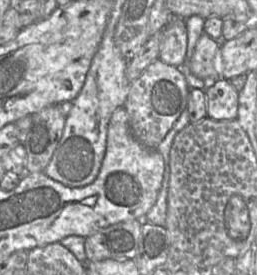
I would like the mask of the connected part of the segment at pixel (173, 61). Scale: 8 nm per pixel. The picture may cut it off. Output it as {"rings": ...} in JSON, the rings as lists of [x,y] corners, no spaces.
{"rings":[[[171,18],[162,30],[159,59],[171,66],[184,63],[187,51],[187,29],[185,19]]]}

